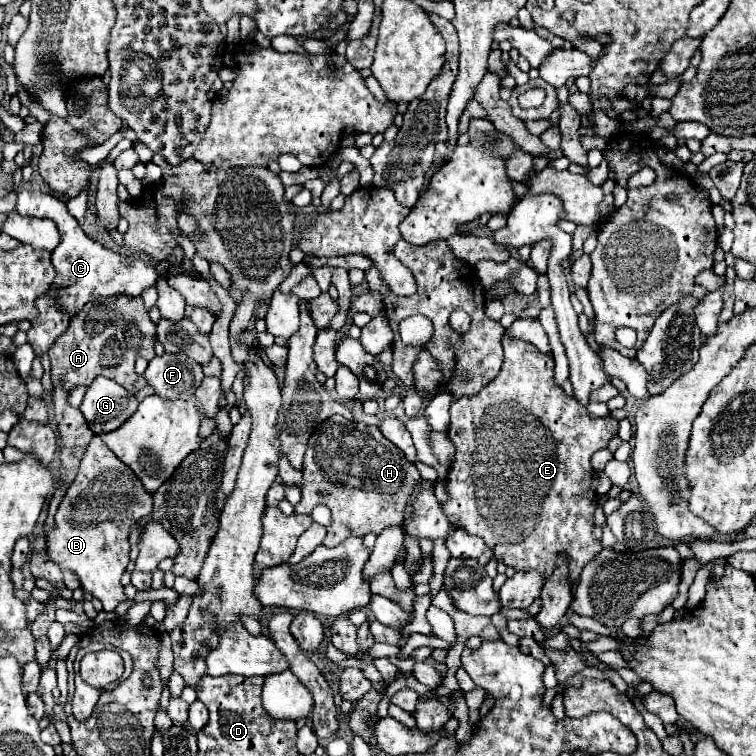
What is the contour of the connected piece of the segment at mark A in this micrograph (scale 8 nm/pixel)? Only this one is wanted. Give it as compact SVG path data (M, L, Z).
M117 295L117 299L95 299L89 301L69 323L69 329L57 337L57 343L49 349L51 359L51 381L63 381L69 391L75 385L91 385L97 375L117 381L127 391L137 393L147 385L143 375L135 373L135 359L145 357L151 361L155 357L155 323L151 321L143 299L129 299L127 295Z

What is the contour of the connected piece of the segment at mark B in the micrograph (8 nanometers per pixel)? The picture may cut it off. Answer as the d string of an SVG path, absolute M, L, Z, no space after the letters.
M95 435L81 459L75 481L55 513L55 527L47 533L47 555L61 571L75 573L81 587L103 603L103 611L115 611L115 607L127 599L119 579L129 565L129 527L151 511L151 493L141 487L137 475Z

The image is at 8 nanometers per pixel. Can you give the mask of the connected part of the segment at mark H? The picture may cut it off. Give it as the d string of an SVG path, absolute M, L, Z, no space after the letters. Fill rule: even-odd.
M331 415L309 437L303 463L305 487L295 513L311 513L319 503L331 509L333 519L327 527L325 547L337 547L349 537L365 537L367 533L379 535L383 529L403 523L405 503L419 477L415 465L381 435L379 427Z

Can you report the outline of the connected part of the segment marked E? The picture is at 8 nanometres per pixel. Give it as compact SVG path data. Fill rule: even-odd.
M503 337L503 349L505 349L505 361L503 361L503 367L499 371L499 375L487 383L487 387L481 389L481 393L477 395L469 395L469 397L459 397L453 401L451 405L451 425L449 425L449 439L453 441L455 445L455 459L447 471L447 481L445 481L445 491L449 495L449 499L445 503L441 503L441 509L443 513L447 515L449 523L453 527L459 527L459 529L465 529L469 535L477 535L485 541L485 545L493 551L495 559L505 563L507 567L513 567L515 571L539 571L545 579L549 579L549 575L555 571L557 567L557 559L561 555L565 555L569 559L569 575L579 575L583 571L583 567L595 559L599 553L601 553L601 543L597 543L591 535L591 529L595 525L593 521L593 511L597 507L597 493L593 491L591 483L593 483L593 465L591 465L591 455L599 449L605 449L611 435L617 433L617 419L613 417L589 417L585 407L575 399L575 397L569 397L555 381L553 381L553 361L543 355L537 347L533 347L533 343L527 343L527 341L519 341L519 339L511 339L511 337Z

